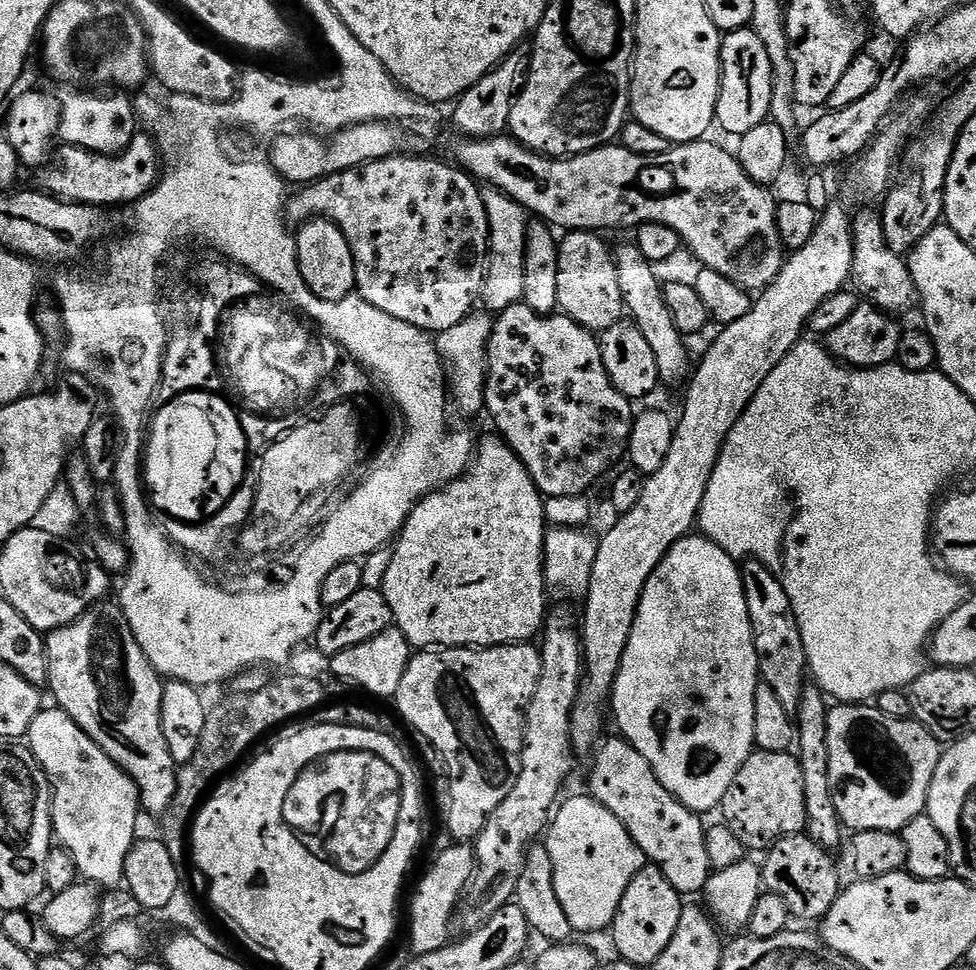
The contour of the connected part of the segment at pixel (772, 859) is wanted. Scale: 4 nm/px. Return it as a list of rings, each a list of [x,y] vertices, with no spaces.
[[[807,834],[799,836],[787,836],[785,840],[777,840],[771,848],[767,849],[765,860],[762,860],[762,884],[765,889],[774,894],[778,894],[778,898],[782,898],[782,902],[786,902],[786,906],[791,910],[793,917],[800,920],[813,920],[819,922],[830,910],[830,906],[834,906],[834,902],[839,898],[842,891],[842,883],[840,884],[840,872],[836,869],[836,864],[832,861],[833,853],[827,848],[823,848],[817,840],[813,840]]]

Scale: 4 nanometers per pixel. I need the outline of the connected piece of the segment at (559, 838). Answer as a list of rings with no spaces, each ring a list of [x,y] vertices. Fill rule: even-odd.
[[[583,795],[565,799],[546,829],[546,847],[554,866],[554,890],[558,890],[558,902],[562,902],[562,910],[566,910],[576,934],[611,929],[626,886],[646,867],[644,851],[630,838],[626,826],[591,795]]]

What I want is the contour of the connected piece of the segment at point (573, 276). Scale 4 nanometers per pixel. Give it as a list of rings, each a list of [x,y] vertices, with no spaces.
[[[568,232],[559,241],[558,308],[563,315],[593,334],[603,334],[607,328],[625,319],[626,309],[622,286],[618,284],[618,270],[613,249],[603,235],[594,232]]]

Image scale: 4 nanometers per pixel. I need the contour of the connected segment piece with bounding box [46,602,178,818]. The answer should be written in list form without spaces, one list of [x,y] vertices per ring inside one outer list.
[[[101,603],[82,613],[72,624],[47,633],[48,682],[55,703],[84,733],[130,777],[140,791],[140,806],[156,818],[164,811],[176,793],[178,765],[168,749],[166,734],[162,734],[162,694],[165,681],[154,670],[154,666],[142,654],[142,646],[134,638],[124,617],[124,611],[115,603]]]

